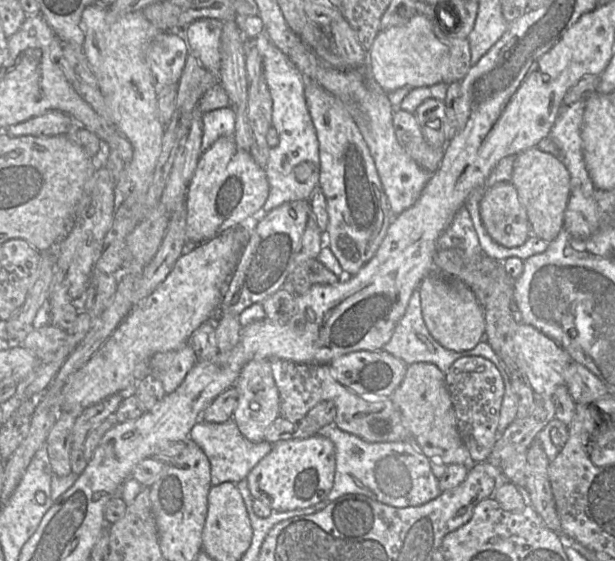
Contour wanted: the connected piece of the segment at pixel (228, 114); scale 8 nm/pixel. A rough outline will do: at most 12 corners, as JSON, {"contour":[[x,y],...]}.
{"contour":[[231,107],[203,113],[201,151],[233,136]]}

